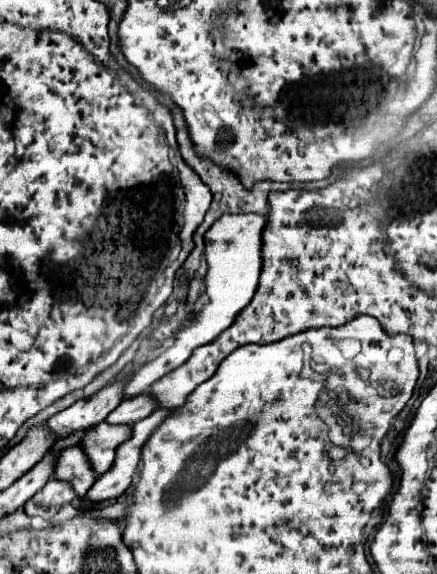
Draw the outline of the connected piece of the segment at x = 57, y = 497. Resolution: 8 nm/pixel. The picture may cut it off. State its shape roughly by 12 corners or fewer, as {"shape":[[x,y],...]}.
{"shape":[[51,478],[25,502],[29,516],[49,520],[73,498],[73,486]]}

